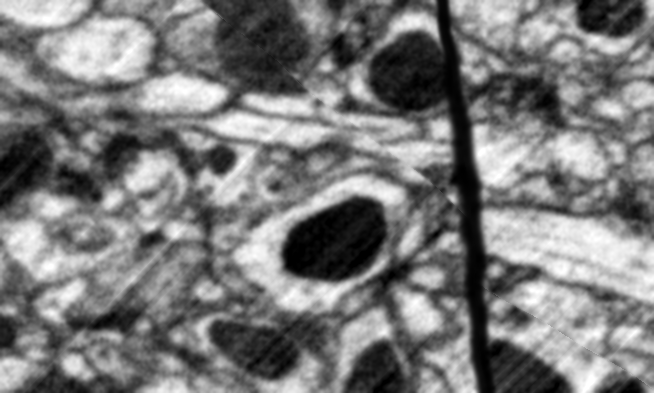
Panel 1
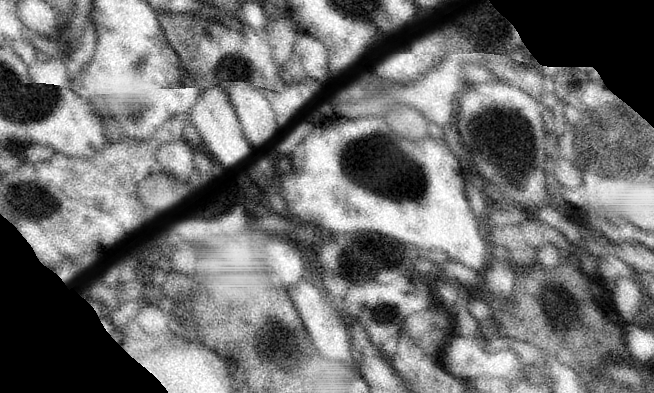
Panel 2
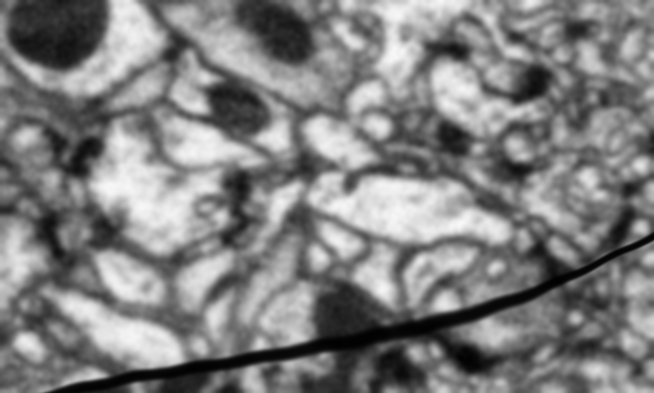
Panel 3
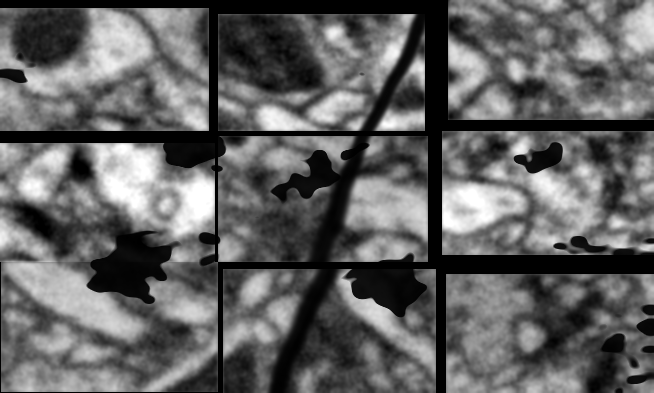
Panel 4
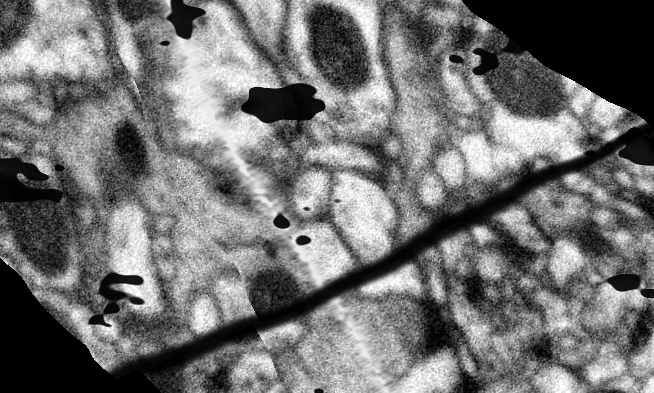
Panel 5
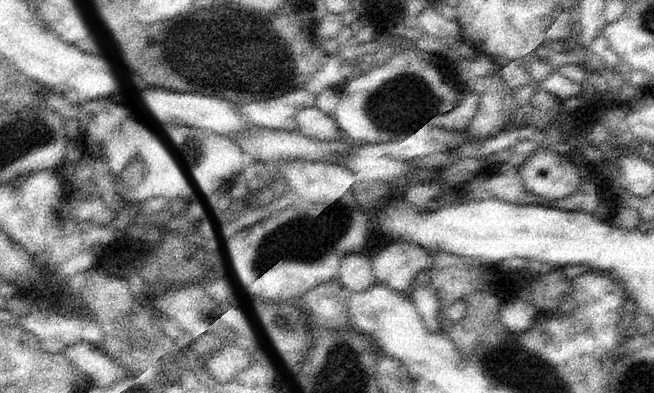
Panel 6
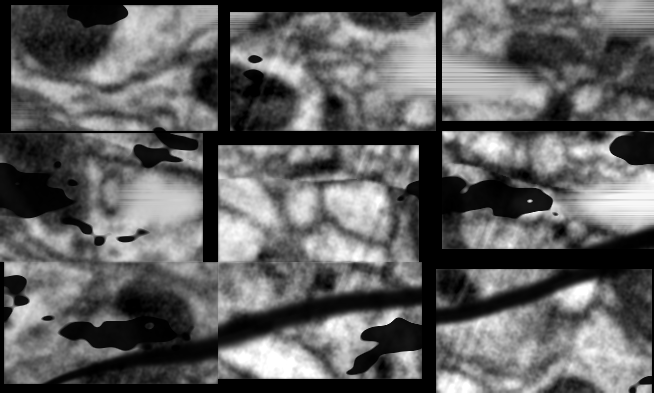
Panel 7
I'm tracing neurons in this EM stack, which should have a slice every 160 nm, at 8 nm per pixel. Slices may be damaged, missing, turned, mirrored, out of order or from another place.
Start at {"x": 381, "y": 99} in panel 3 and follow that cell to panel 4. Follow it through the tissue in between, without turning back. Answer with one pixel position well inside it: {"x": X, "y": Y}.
{"x": 329, "y": 111}

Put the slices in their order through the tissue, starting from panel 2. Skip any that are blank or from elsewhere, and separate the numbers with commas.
2, 1, 6, 4, 3, 5, 7

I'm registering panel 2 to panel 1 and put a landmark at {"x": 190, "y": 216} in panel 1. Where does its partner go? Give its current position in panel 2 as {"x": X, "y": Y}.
{"x": 446, "y": 300}

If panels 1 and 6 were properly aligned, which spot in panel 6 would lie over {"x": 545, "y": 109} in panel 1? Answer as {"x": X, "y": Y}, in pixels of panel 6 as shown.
{"x": 585, "y": 118}

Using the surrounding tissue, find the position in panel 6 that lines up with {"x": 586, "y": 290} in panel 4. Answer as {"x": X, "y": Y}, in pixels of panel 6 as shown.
{"x": 589, "y": 290}

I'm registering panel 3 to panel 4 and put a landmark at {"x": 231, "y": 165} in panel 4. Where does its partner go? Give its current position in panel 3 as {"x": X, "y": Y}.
{"x": 229, "y": 167}

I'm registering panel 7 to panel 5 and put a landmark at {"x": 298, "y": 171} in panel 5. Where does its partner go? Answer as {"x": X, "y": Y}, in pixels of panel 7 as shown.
{"x": 291, "y": 232}

